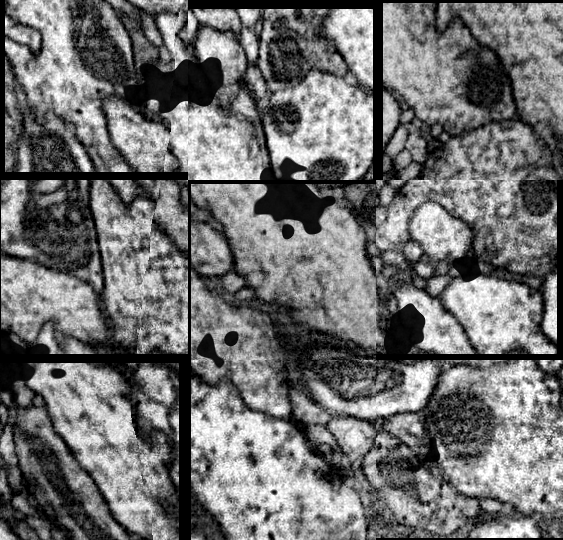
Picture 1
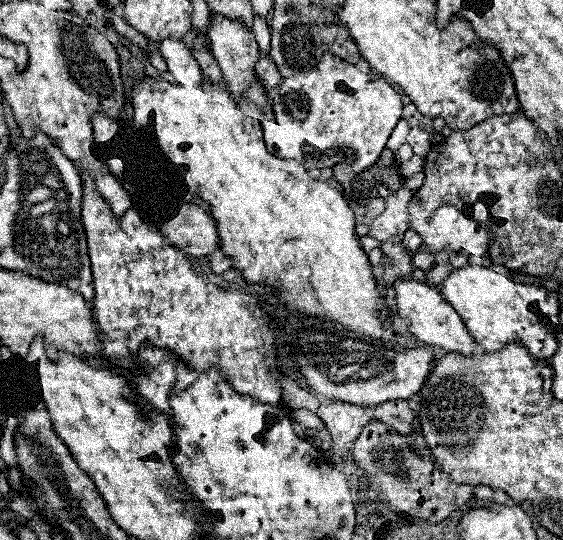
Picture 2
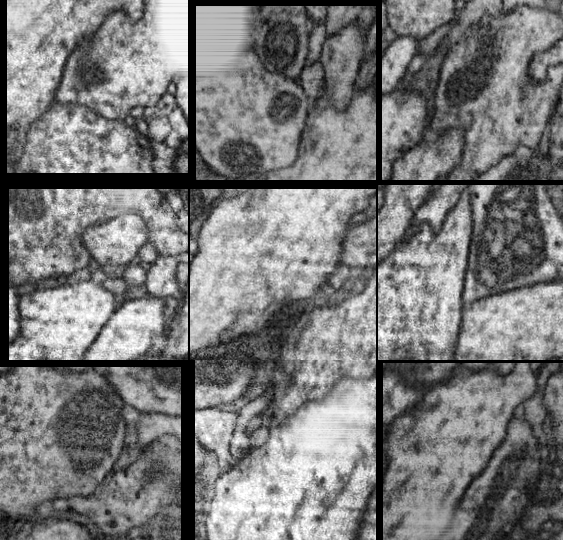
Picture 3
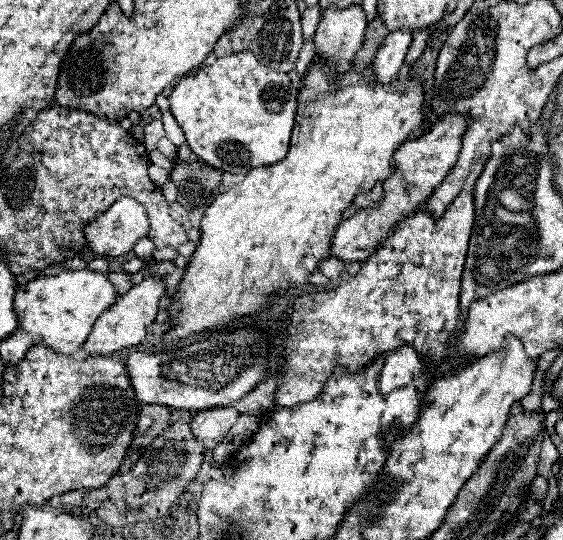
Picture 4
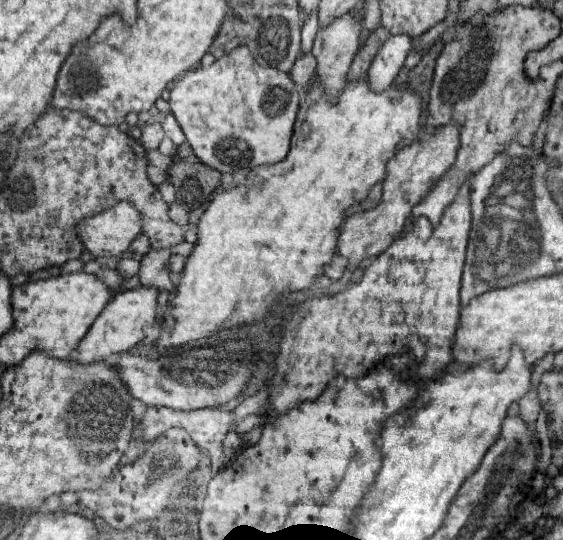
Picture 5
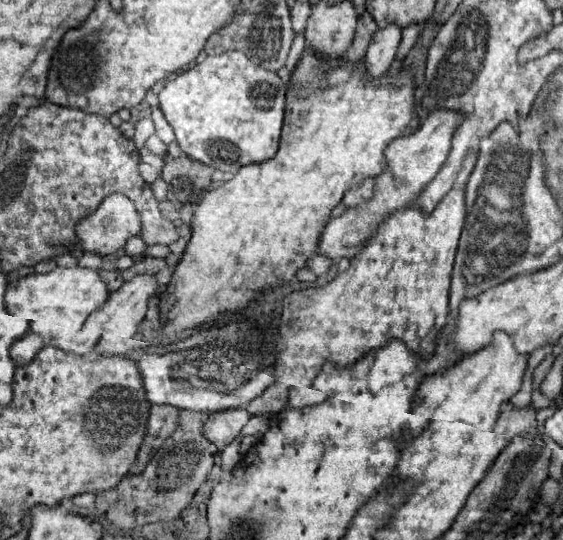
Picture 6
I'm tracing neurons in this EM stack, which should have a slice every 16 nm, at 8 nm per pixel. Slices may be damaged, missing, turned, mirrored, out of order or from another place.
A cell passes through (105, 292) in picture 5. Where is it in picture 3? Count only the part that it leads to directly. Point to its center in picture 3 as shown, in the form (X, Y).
(57, 325)

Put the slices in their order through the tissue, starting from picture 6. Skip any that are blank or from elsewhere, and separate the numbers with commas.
6, 4, 1, 2, 5, 3

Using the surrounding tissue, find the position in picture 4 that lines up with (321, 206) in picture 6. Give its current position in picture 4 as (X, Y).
(331, 208)

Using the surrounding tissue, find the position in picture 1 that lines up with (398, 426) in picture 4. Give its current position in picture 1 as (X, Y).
(155, 439)

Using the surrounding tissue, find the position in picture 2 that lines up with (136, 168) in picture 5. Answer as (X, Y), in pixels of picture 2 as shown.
(435, 174)

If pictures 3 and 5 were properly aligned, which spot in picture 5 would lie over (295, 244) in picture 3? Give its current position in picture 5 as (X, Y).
(293, 236)

